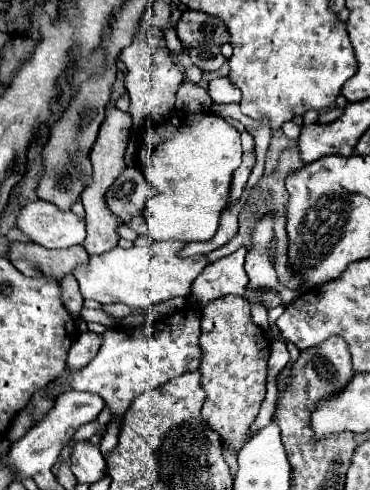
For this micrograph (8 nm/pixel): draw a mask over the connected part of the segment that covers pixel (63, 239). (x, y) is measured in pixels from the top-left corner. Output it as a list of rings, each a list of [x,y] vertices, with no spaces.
[[[46,200],[30,202],[22,208],[18,228],[44,248],[68,248],[86,238],[86,220],[78,214],[62,212]]]

